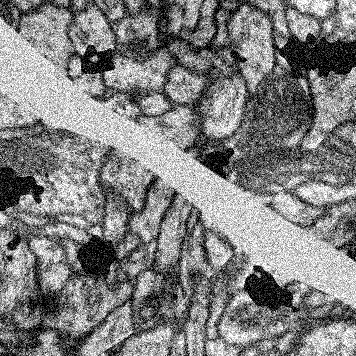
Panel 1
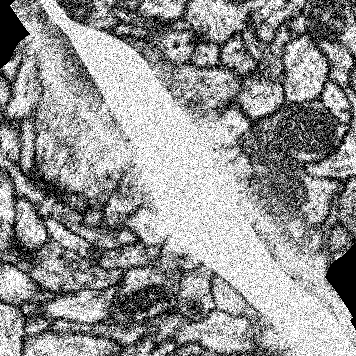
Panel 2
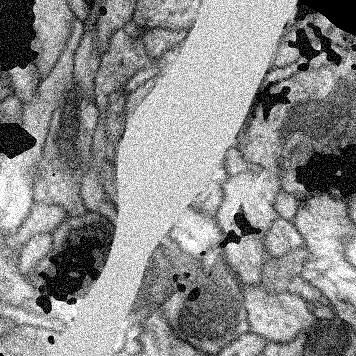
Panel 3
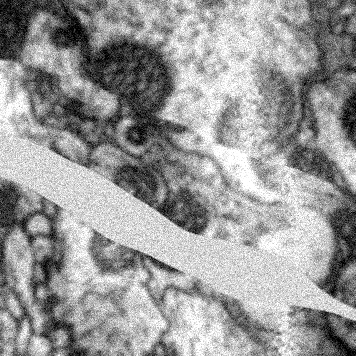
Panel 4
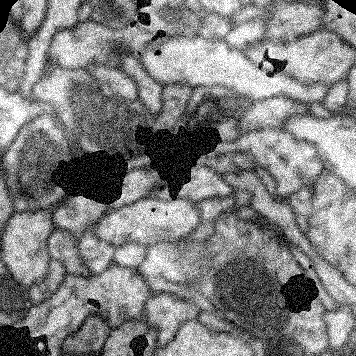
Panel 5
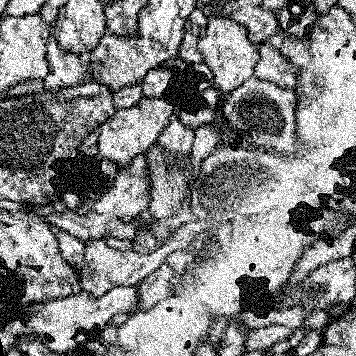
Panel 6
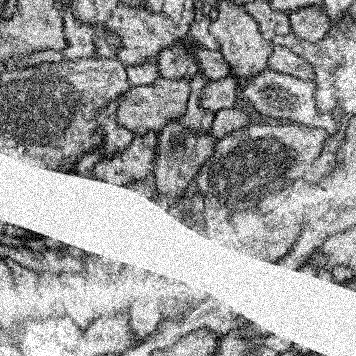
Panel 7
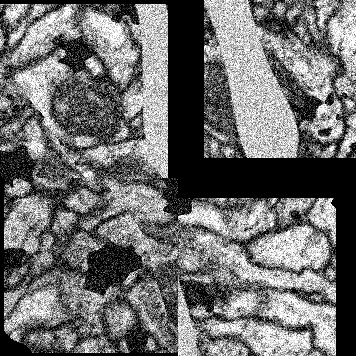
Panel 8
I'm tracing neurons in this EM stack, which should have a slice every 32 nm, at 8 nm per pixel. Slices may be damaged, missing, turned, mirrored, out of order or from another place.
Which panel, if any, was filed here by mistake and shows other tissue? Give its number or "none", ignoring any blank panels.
4

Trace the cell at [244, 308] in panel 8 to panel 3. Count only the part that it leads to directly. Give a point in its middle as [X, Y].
[85, 62]

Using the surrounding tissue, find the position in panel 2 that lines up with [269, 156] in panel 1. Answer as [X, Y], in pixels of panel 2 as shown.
[275, 155]

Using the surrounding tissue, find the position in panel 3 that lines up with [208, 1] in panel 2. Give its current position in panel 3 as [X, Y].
[334, 215]

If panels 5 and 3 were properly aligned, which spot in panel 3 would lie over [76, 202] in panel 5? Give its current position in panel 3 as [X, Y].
[234, 260]

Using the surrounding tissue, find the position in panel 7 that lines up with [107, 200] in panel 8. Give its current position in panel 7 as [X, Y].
[205, 109]

